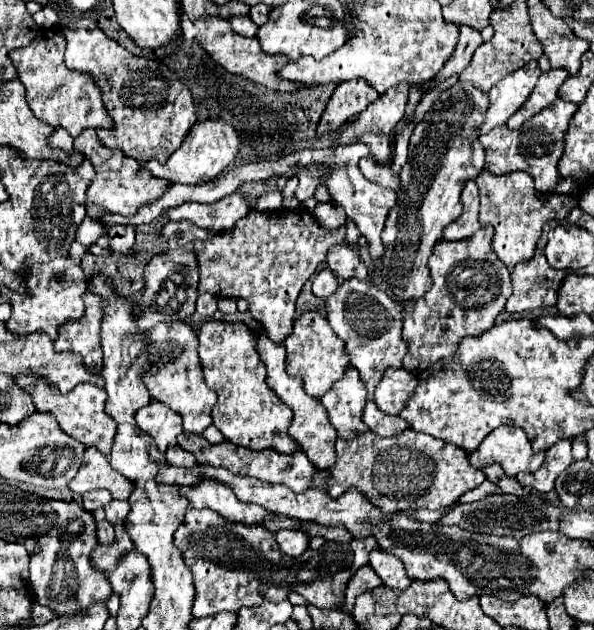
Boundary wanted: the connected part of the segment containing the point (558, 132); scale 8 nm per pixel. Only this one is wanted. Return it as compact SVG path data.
M556 99L550 107L542 109L534 119L526 121L520 129L510 129L506 125L492 129L486 135L480 135L480 143L486 151L486 161L484 169L494 173L494 175L506 175L512 171L524 171L532 175L534 187L538 191L556 191L556 193L570 193L572 189L572 179L564 181L558 175L556 163L562 155L564 149L564 131L568 129L568 121L574 115L578 105Z

